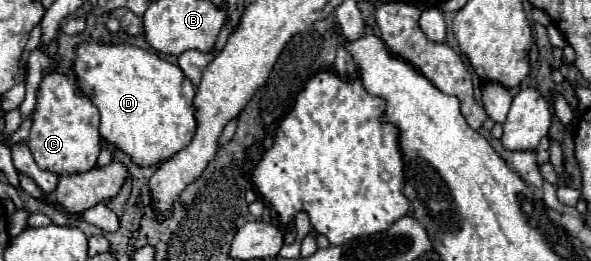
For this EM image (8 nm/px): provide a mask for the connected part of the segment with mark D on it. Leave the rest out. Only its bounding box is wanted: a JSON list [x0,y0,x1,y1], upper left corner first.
[73,42,195,168]

